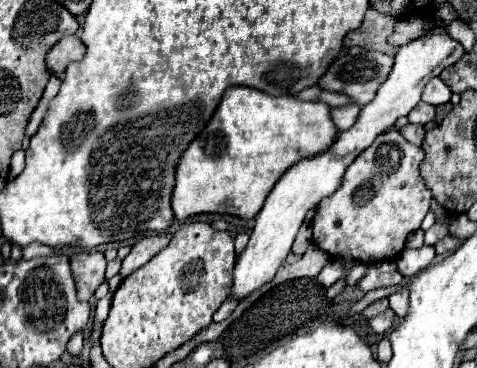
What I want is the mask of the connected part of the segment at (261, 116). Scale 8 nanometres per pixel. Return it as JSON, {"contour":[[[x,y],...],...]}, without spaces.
{"contour":[[[246,86],[228,88],[216,114],[202,134],[188,146],[176,168],[176,186],[172,196],[172,210],[176,220],[186,220],[194,214],[230,214],[242,220],[252,220],[280,176],[298,160],[318,156],[334,144],[338,128],[332,122],[330,106],[324,102],[302,102],[296,96],[270,96],[262,90]]]}

